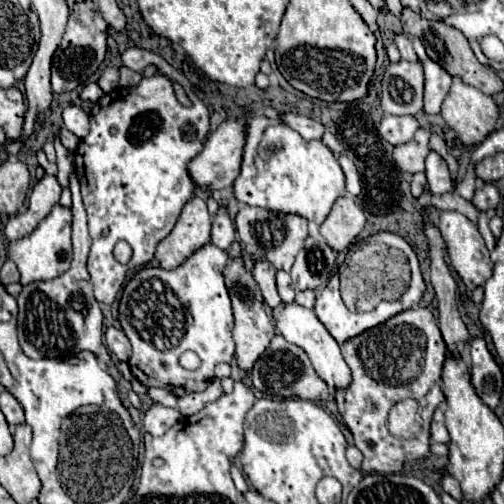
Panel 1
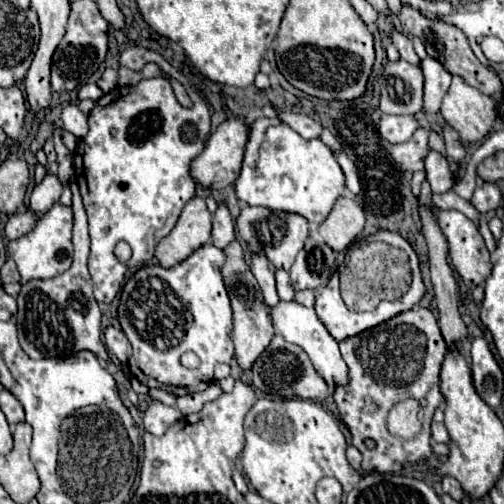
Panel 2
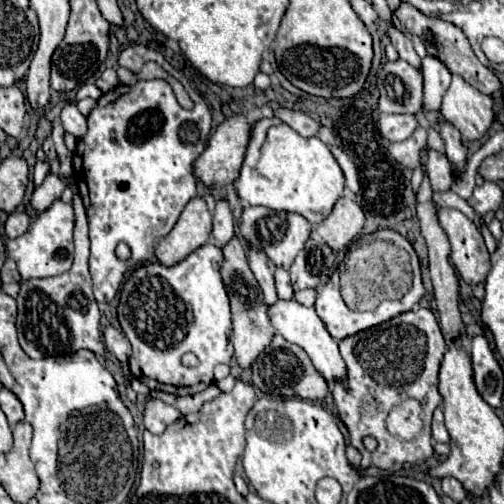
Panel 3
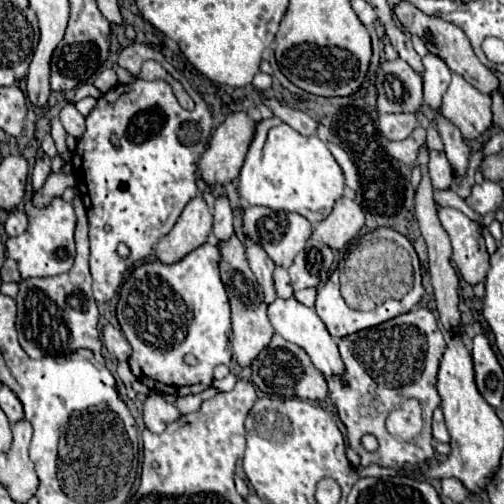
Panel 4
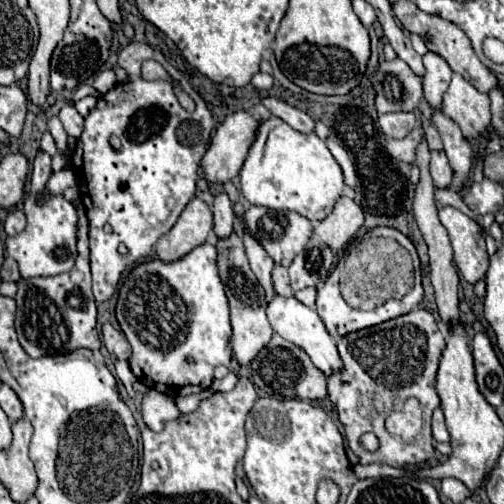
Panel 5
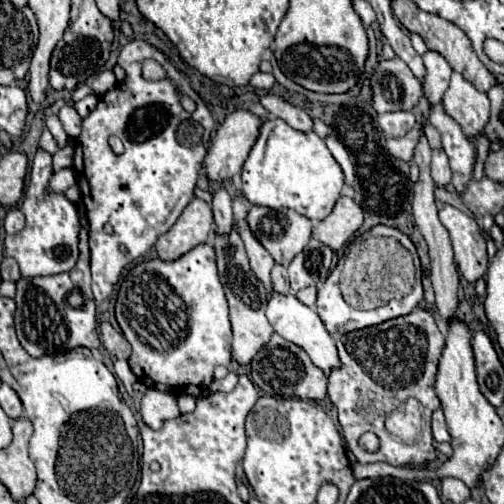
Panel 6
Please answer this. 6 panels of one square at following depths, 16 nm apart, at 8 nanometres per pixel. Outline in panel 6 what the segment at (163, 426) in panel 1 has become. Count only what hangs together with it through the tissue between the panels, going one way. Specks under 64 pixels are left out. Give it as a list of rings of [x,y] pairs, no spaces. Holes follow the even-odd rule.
[[[148,388],[140,406],[142,406],[140,414],[152,430],[160,430],[164,422],[180,416],[180,410],[176,406],[176,396],[172,396],[170,392],[160,392],[156,388]]]

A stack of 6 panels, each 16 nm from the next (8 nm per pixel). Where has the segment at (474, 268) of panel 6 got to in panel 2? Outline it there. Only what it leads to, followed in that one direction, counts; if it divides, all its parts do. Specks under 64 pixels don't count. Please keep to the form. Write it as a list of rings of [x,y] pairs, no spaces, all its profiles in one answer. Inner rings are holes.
[[[442,210],[438,214],[438,226],[450,248],[450,264],[464,284],[470,290],[484,284],[492,272],[492,262],[478,226],[456,210]]]

